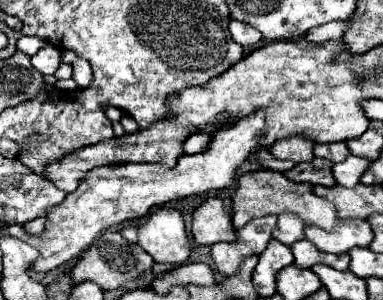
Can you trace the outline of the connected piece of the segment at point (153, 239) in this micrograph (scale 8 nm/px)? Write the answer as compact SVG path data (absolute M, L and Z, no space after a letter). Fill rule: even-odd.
M157 208L145 224L137 228L137 244L155 260L167 264L183 264L189 258L189 240L181 212L173 208Z

